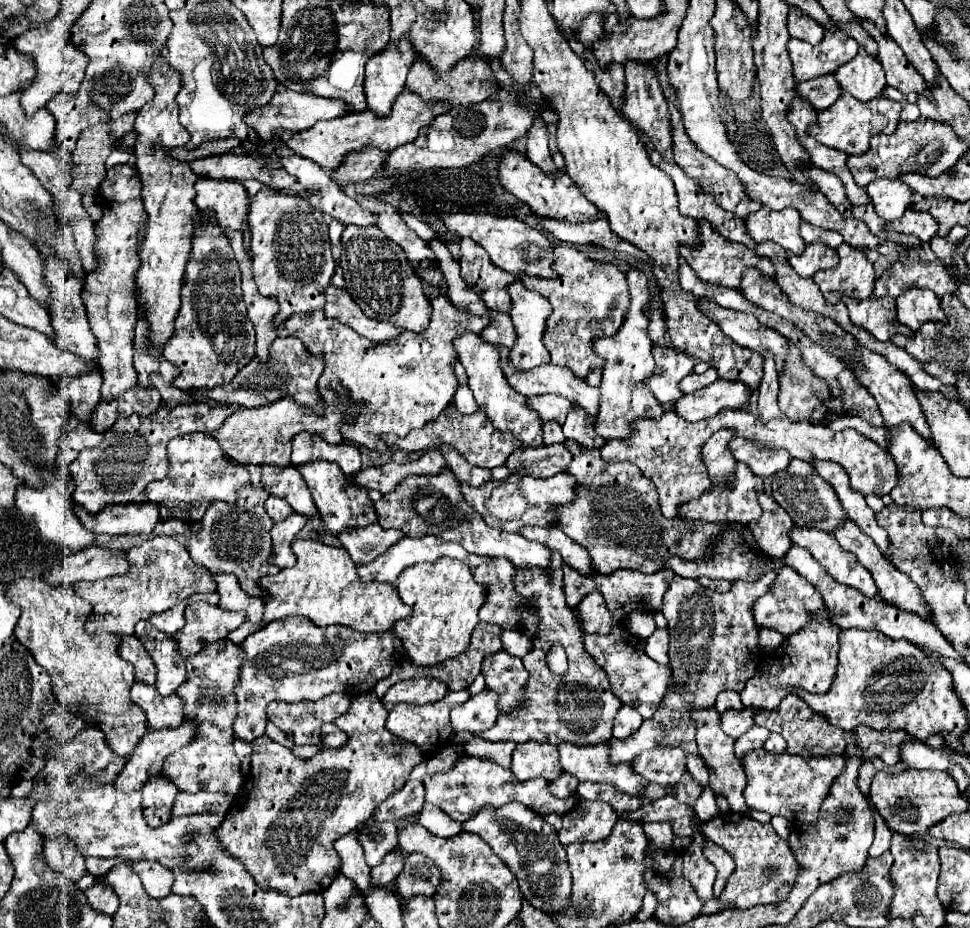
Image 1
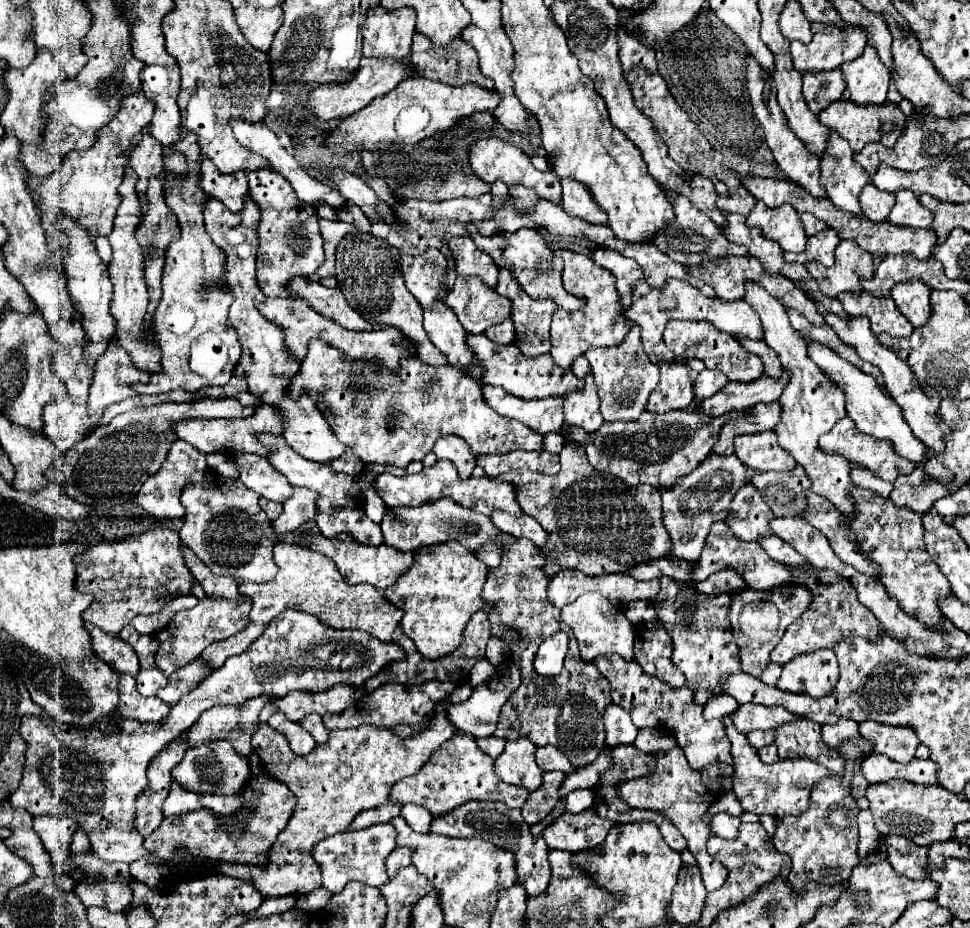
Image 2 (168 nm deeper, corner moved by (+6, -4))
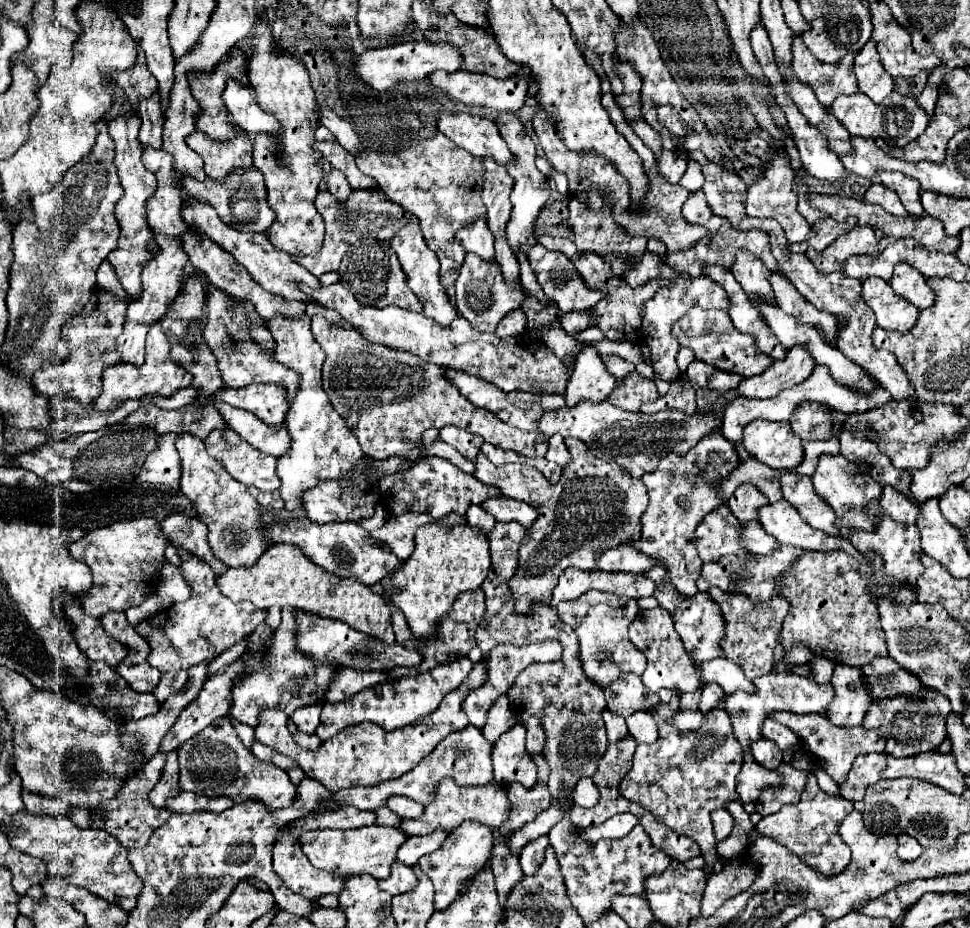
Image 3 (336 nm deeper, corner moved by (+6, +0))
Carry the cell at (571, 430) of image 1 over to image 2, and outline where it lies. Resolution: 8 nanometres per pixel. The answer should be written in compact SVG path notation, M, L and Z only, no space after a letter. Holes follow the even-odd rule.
M591 372L585 376L585 386L575 392L567 392L565 398L565 426L579 426L587 432L599 430L603 424L603 416L599 412L599 396L595 392L595 380L591 380Z

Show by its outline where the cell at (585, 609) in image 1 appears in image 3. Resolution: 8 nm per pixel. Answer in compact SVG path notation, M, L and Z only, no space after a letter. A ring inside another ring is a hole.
M591 590L579 596L573 602L561 602L557 606L559 618L569 624L581 644L581 662L589 680L595 680L599 686L609 686L621 672L641 674L647 660L643 652L639 652L629 640L629 624L635 620L639 608L635 600L627 600L621 596L611 596L607 592Z

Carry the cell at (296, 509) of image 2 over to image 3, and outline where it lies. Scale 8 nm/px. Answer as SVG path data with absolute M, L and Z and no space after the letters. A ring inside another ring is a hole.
M301 316L299 320L271 320L267 324L277 342L275 358L301 374L299 392L285 418L285 426L291 434L291 452L277 460L277 476L283 482L279 494L285 500L287 510L297 510L303 506L303 494L307 490L315 488L317 482L339 480L341 476L347 476L365 454L321 388L321 364L325 354L311 336L307 316Z

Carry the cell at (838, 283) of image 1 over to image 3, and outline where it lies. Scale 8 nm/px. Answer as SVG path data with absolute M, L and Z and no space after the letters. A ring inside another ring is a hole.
M855 226L851 232L839 236L829 248L825 248L823 252L813 252L807 250L809 260L817 266L819 272L823 274L831 274L831 272L839 272L843 270L843 264L849 256L857 256L857 254L869 254L869 256L877 256L879 254L879 246L877 246L877 236L873 228L867 226Z

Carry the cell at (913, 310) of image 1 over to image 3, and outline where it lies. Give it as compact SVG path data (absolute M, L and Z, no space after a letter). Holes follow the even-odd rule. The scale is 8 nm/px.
M897 264L895 266L893 278L891 278L891 288L899 296L913 302L919 310L931 308L935 302L935 294L927 286L927 280L923 278L923 274L917 272L915 268L911 268L909 264Z

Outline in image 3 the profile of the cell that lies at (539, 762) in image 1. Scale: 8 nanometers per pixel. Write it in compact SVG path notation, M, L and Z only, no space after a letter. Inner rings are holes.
M515 724L493 746L493 774L501 786L521 784L533 788L537 784L537 766L525 750L525 726Z

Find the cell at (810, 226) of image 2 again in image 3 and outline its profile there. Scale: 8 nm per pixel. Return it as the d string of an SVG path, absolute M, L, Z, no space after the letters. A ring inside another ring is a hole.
M801 196L801 198L799 198L797 210L799 210L799 214L801 214L809 224L815 224L817 220L821 220L821 218L825 216L825 214L823 214L823 212L819 212L817 208L811 208L811 206L807 204L807 198L805 198L805 196Z

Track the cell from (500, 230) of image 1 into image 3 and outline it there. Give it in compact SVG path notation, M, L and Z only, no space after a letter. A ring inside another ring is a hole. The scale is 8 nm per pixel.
M535 244L535 246L521 246L521 252L527 256L527 262L531 264L533 272L535 272L537 284L543 288L545 296L547 296L551 302L557 302L557 304L559 304L561 312L591 308L591 306L595 306L595 304L605 296L605 292L587 290L587 286L583 284L581 276L579 276L577 270L575 270L575 266L571 264L571 260L569 260L563 252L549 252L549 250L547 250L545 246L541 246L541 244Z

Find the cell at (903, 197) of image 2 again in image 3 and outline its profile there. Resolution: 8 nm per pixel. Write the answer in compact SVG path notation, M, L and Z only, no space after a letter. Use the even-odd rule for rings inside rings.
M881 170L877 174L877 178L879 178L879 182L883 182L887 188L891 188L901 198L909 216L913 216L913 218L923 216L925 210L923 210L921 200L919 200L919 182L915 178L907 178L903 174L887 172L887 170Z

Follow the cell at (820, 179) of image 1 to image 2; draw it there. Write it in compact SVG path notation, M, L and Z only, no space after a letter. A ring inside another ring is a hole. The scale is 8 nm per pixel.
M747 52L747 58L745 58L745 64L747 64L747 72L745 72L745 84L747 84L747 90L749 90L749 98L751 98L751 106L753 106L753 112L757 116L757 120L761 122L763 130L765 130L765 138L767 138L767 144L775 156L775 162L779 164L779 168L799 186L807 188L807 192L811 196L823 196L825 198L825 190L819 182L819 158L817 156L811 156L811 152L807 152L807 144L803 144L803 140L799 140L789 128L787 128L787 120L783 120L783 110L779 108L777 104L777 98L775 98L775 90L771 88L771 94L769 98L765 100L763 92L767 88L767 78L763 78L763 70L759 66L759 62Z

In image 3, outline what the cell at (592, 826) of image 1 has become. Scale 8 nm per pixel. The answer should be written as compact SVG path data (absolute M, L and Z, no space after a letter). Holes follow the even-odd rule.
M617 814L609 820L605 820L599 826L591 826L591 828L579 828L577 836L585 842L597 842L601 838L623 838L627 836L633 828L637 826L637 820L633 814Z

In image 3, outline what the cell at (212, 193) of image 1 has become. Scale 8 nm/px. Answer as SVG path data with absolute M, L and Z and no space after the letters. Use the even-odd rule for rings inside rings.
M239 128L235 140L229 140L227 144L215 144L215 140L207 140L207 136L203 136L199 130L187 136L187 144L203 156L205 172L213 180L225 180L237 168L249 170L253 166L253 144L247 140L247 136L243 136L243 132L239 132Z

